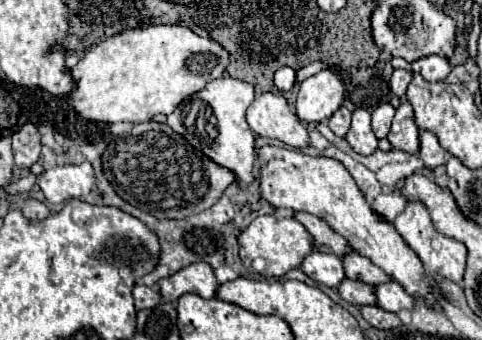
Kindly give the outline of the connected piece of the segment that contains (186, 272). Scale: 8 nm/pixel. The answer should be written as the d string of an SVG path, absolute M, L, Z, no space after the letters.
M207 262L189 264L183 270L167 278L161 278L157 284L159 284L159 294L165 302L175 302L179 296L187 292L195 292L201 298L215 298L215 292L219 288L213 270Z

